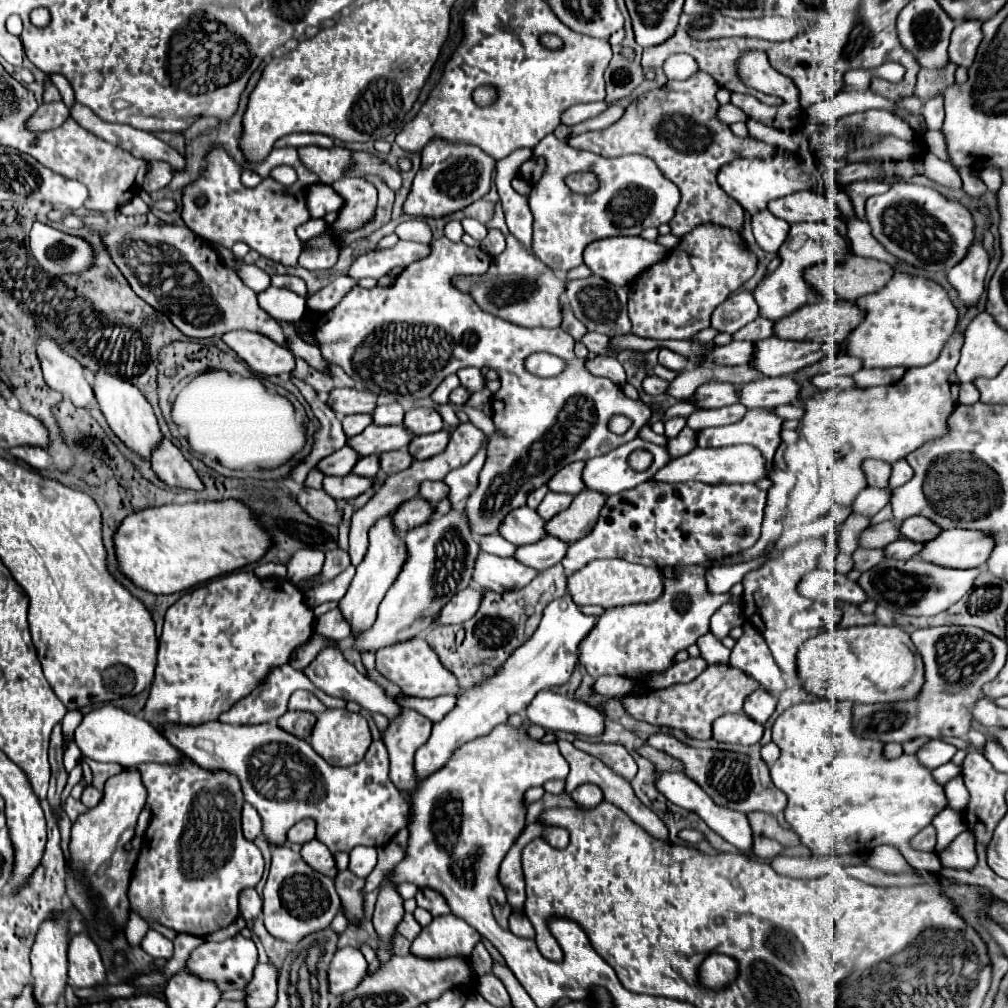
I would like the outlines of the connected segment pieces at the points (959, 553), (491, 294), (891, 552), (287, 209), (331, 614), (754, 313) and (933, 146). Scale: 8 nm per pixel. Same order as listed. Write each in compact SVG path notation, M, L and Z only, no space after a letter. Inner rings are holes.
M953 528L943 530L935 540L927 542L917 558L949 568L979 568L987 562L991 550L991 534L981 530Z
M507 236L507 248L493 258L489 272L473 278L455 278L455 286L463 292L471 292L481 310L501 316L513 324L535 328L559 328L563 322L561 294L565 292L565 280L557 278L549 266L545 266L535 254L531 254L517 238Z
M899 538L897 542L893 542L893 544L889 544L887 548L885 548L885 554L887 554L887 558L897 558L897 560L901 560L901 558L913 558L913 556L917 556L919 552L921 552L921 542L913 542L913 540L907 540L907 538Z
M213 144L205 154L205 162L207 164L201 178L183 188L181 218L185 226L201 238L213 240L223 248L231 248L235 242L245 242L269 260L275 260L283 266L297 266L303 244L299 242L295 230L311 218L305 190L313 184L321 184L321 180L301 164L297 150L271 150L263 162L237 164L221 144ZM279 164L289 164L297 170L297 182L293 186L283 186L269 176L271 168ZM243 170L261 174L263 182L257 188L245 188L239 180ZM199 196L207 196L207 204L201 208L195 204L195 198Z
M333 608L315 620L315 632L333 640L343 640L351 636L351 626L349 622L345 622L345 616L341 614L341 610Z
M745 290L729 296L721 306L715 308L711 326L715 330L735 334L739 328L753 322L755 318L759 318L759 306L753 298L753 290Z
M927 130L925 132L925 144L927 144L927 148L935 154L935 156L939 156L941 160L945 160L945 138L939 134L939 132L933 132L933 130Z

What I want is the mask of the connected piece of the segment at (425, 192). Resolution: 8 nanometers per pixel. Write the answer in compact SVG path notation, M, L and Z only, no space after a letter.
M433 138L421 152L421 168L413 180L411 192L403 204L403 214L413 218L443 218L481 200L491 190L495 160L477 146L463 146Z

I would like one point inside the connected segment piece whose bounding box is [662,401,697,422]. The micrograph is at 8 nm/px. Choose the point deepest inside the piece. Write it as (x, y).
(683, 408)

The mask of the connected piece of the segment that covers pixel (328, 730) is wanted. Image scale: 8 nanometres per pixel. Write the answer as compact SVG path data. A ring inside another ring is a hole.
M335 708L335 710L325 710L323 714L319 714L317 724L313 726L309 744L331 766L353 766L363 760L363 756L371 744L371 732L369 732L367 720L361 714L353 714L349 710Z

